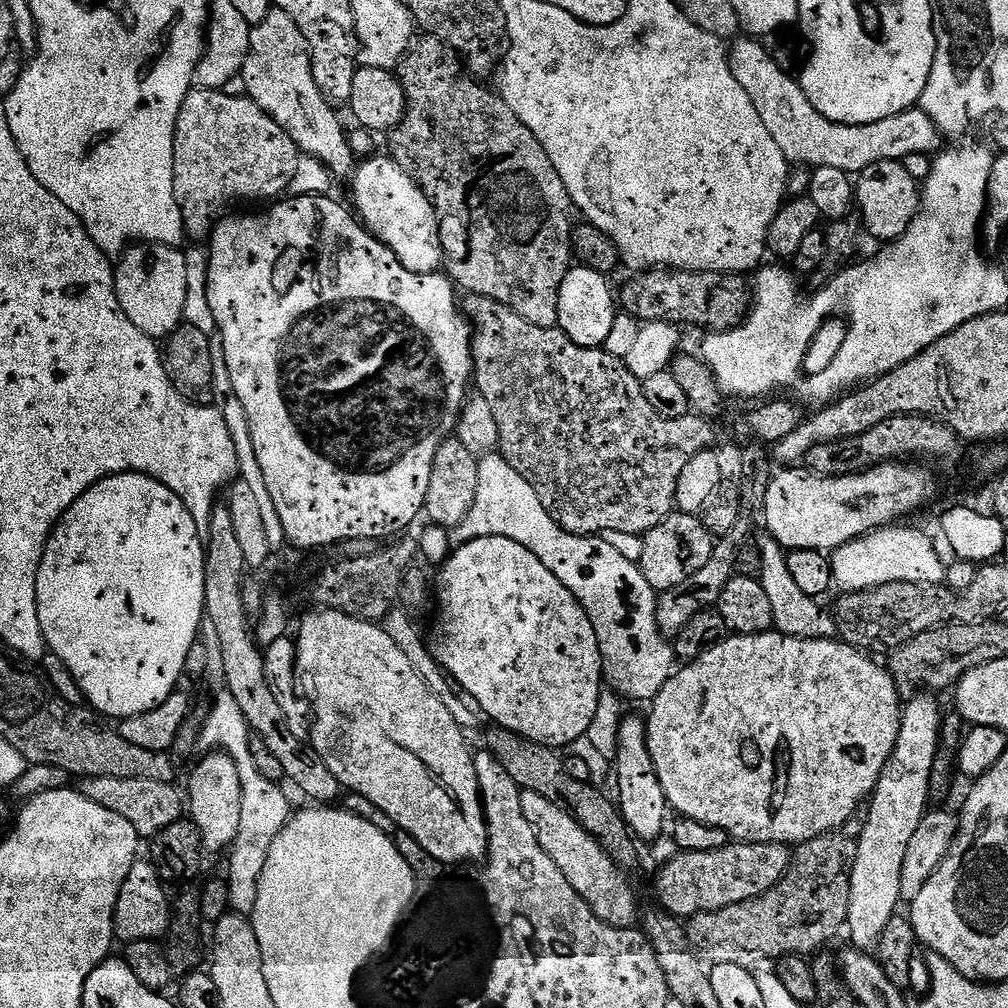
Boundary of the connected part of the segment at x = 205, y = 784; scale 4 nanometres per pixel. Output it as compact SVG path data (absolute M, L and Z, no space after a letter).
M212 750L205 756L208 757L193 770L188 780L186 800L190 805L190 818L204 839L205 853L223 853L231 849L238 834L238 822L242 822L242 782L238 782L238 766L234 766L225 752Z

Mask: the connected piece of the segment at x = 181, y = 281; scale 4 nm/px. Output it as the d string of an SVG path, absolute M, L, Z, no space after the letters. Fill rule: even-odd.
M133 243L124 249L114 271L118 302L126 318L130 318L130 322L134 322L142 334L160 342L185 323L186 258L180 248L171 248L165 244Z

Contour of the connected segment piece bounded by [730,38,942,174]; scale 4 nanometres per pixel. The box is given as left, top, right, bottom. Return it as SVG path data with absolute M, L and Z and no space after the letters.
M740 38L731 45L732 73L734 78L738 78L738 86L742 86L746 94L750 94L750 102L754 102L758 114L762 114L766 130L770 130L774 142L778 142L778 150L782 150L789 165L803 166L808 170L833 168L849 174L859 174L874 162L903 162L910 154L932 154L941 147L940 129L919 107L909 108L902 114L882 118L882 122L873 124L830 122L830 118L822 115L812 105L810 98L806 98L799 79L792 72L783 72L773 53L760 44L763 43L756 38Z

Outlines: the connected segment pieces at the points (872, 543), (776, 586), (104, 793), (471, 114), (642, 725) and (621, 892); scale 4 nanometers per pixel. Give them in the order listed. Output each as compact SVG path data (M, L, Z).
M869 534L844 545L844 560L832 560L832 582L841 593L865 592L867 588L881 588L887 584L922 584L936 586L944 579L945 561L940 561L936 548L928 536L884 536L888 534Z
M761 535L759 582L766 590L767 600L773 615L772 628L783 636L793 636L799 640L830 640L837 635L836 617L823 608L815 596L807 596L794 582L788 569L786 549L773 536Z
M89 776L81 779L78 790L90 802L98 802L98 806L106 806L106 810L114 810L114 814L126 818L130 826L142 838L157 836L166 826L178 822L185 815L186 800L176 789L175 783L146 782L142 778L110 778L109 776Z
M425 35L423 39L417 39L411 45L408 55L404 57L398 68L400 85L406 94L408 108L404 112L400 125L393 128L387 137L387 140L389 139L387 151L392 159L398 162L398 166L402 166L406 170L406 174L410 174L410 178L414 178L416 185L424 191L426 198L434 206L436 217L440 220L440 246L444 250L446 272L454 281L457 289L464 291L465 288L465 293L490 298L494 302L514 310L519 316L526 318L526 322L530 322L534 326L555 328L558 325L558 294L562 290L562 282L566 278L568 269L574 264L572 255L574 205L570 194L566 190L558 170L554 170L554 162L550 162L546 150L542 150L542 142L538 142L538 138L534 138L534 134L530 134L530 130L524 125L522 118L518 118L518 114L514 114L514 110L510 110L510 106L506 106L503 98L493 89L491 92L484 85L487 83L469 75L464 61L457 56L449 44L445 44L437 36Z
M625 715L620 722L618 730L618 746L616 747L616 758L614 761L614 780L616 778L616 788L620 791L620 800L618 796L618 807L621 816L628 824L628 831L632 833L637 841L653 842L660 836L665 835L666 824L664 828L664 819L670 816L668 799L662 790L662 782L658 782L658 774L654 770L654 758L650 758L648 749L648 725L645 717Z
M521 791L522 814L526 814L526 822L534 826L534 834L554 858L558 865L558 870L566 874L566 882L578 890L578 894L594 910L602 922L606 922L615 928L631 928L637 923L638 912L636 916L636 896L632 893L632 888L628 885L625 869L621 868L606 854L606 850L596 839L586 831L586 829L571 816L566 810L554 806L554 802L546 802L542 794Z

